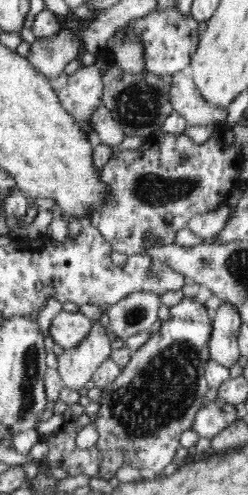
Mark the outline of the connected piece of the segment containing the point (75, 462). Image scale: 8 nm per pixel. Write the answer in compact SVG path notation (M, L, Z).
M185 296L178 305L170 307L169 310L170 317L162 322L160 331L152 333L150 339L131 356L128 365L121 369L120 375L117 375L111 384L101 388L100 409L93 418L90 417L100 433L98 443L91 446L76 443L76 435L84 423L83 419L64 422L57 432L40 437L40 441L48 445L47 463L59 466L69 476L86 475L91 478L110 479L116 475L116 469L123 465L137 467L149 475L158 475L172 462L176 450L180 447L182 433L193 427L196 412L202 407L209 389L204 375L205 367L211 359L209 341L213 327L204 304L197 302L196 298Z

